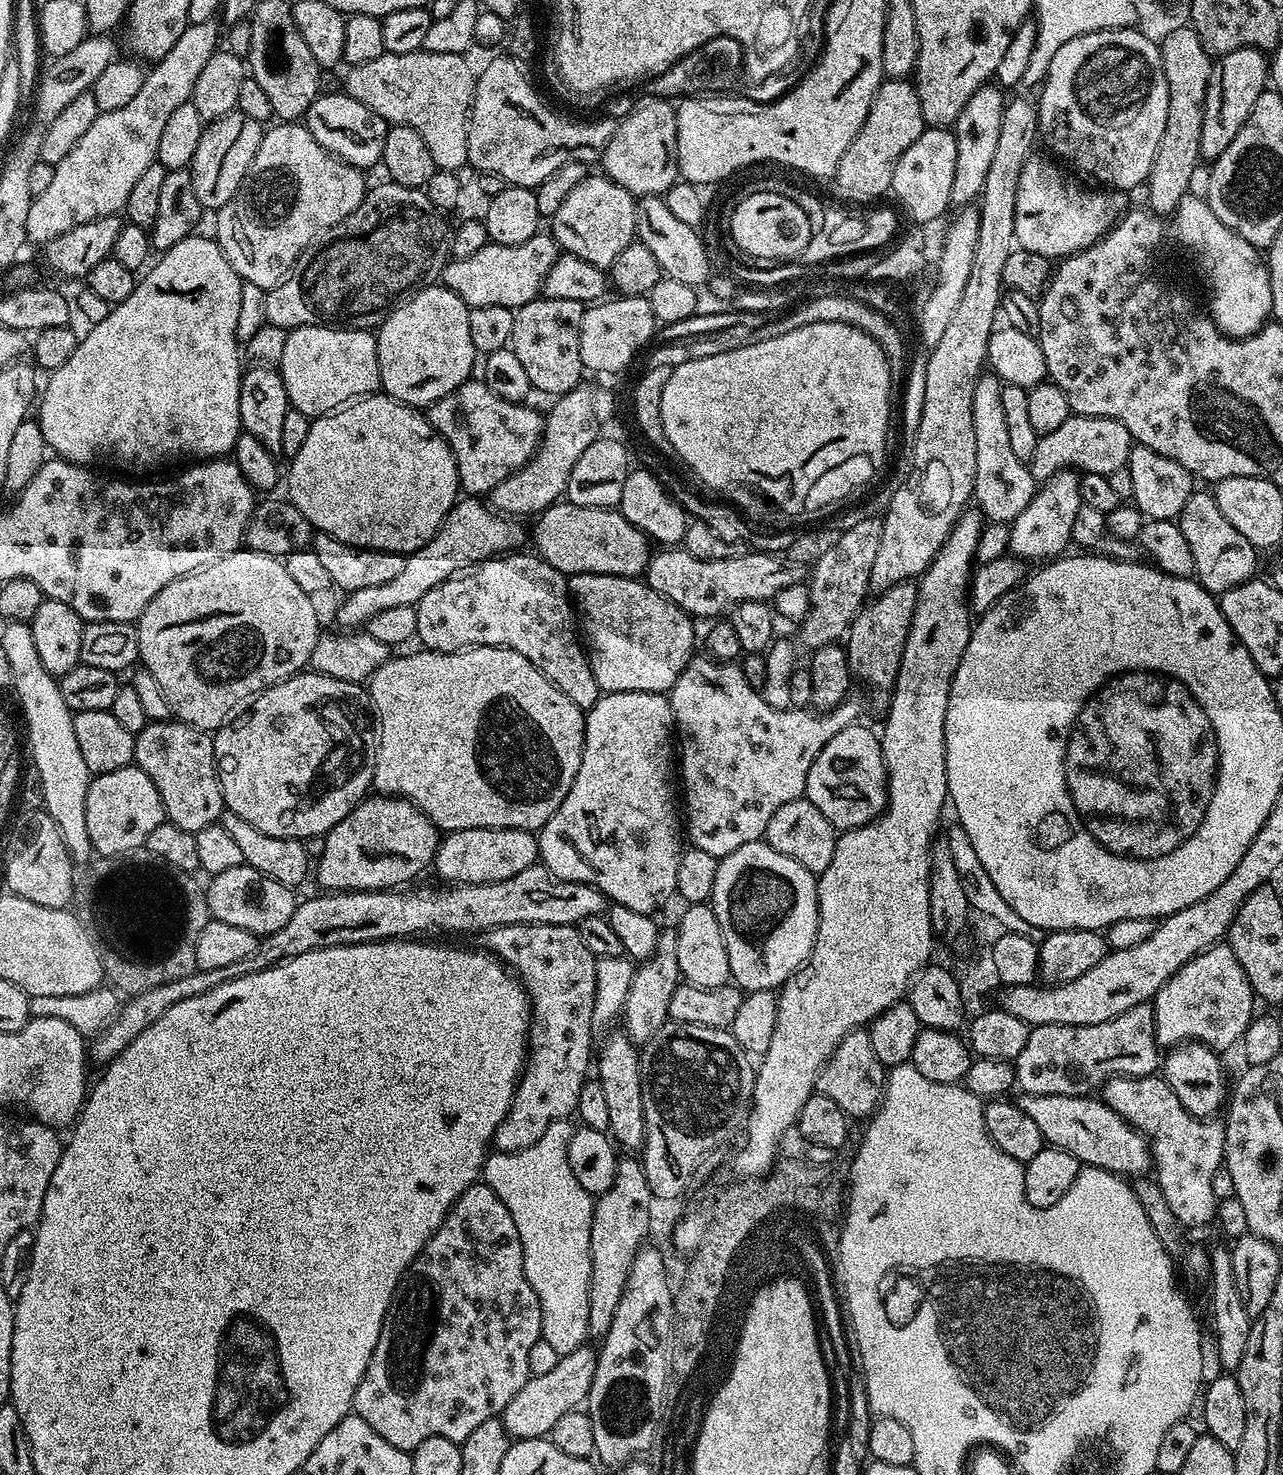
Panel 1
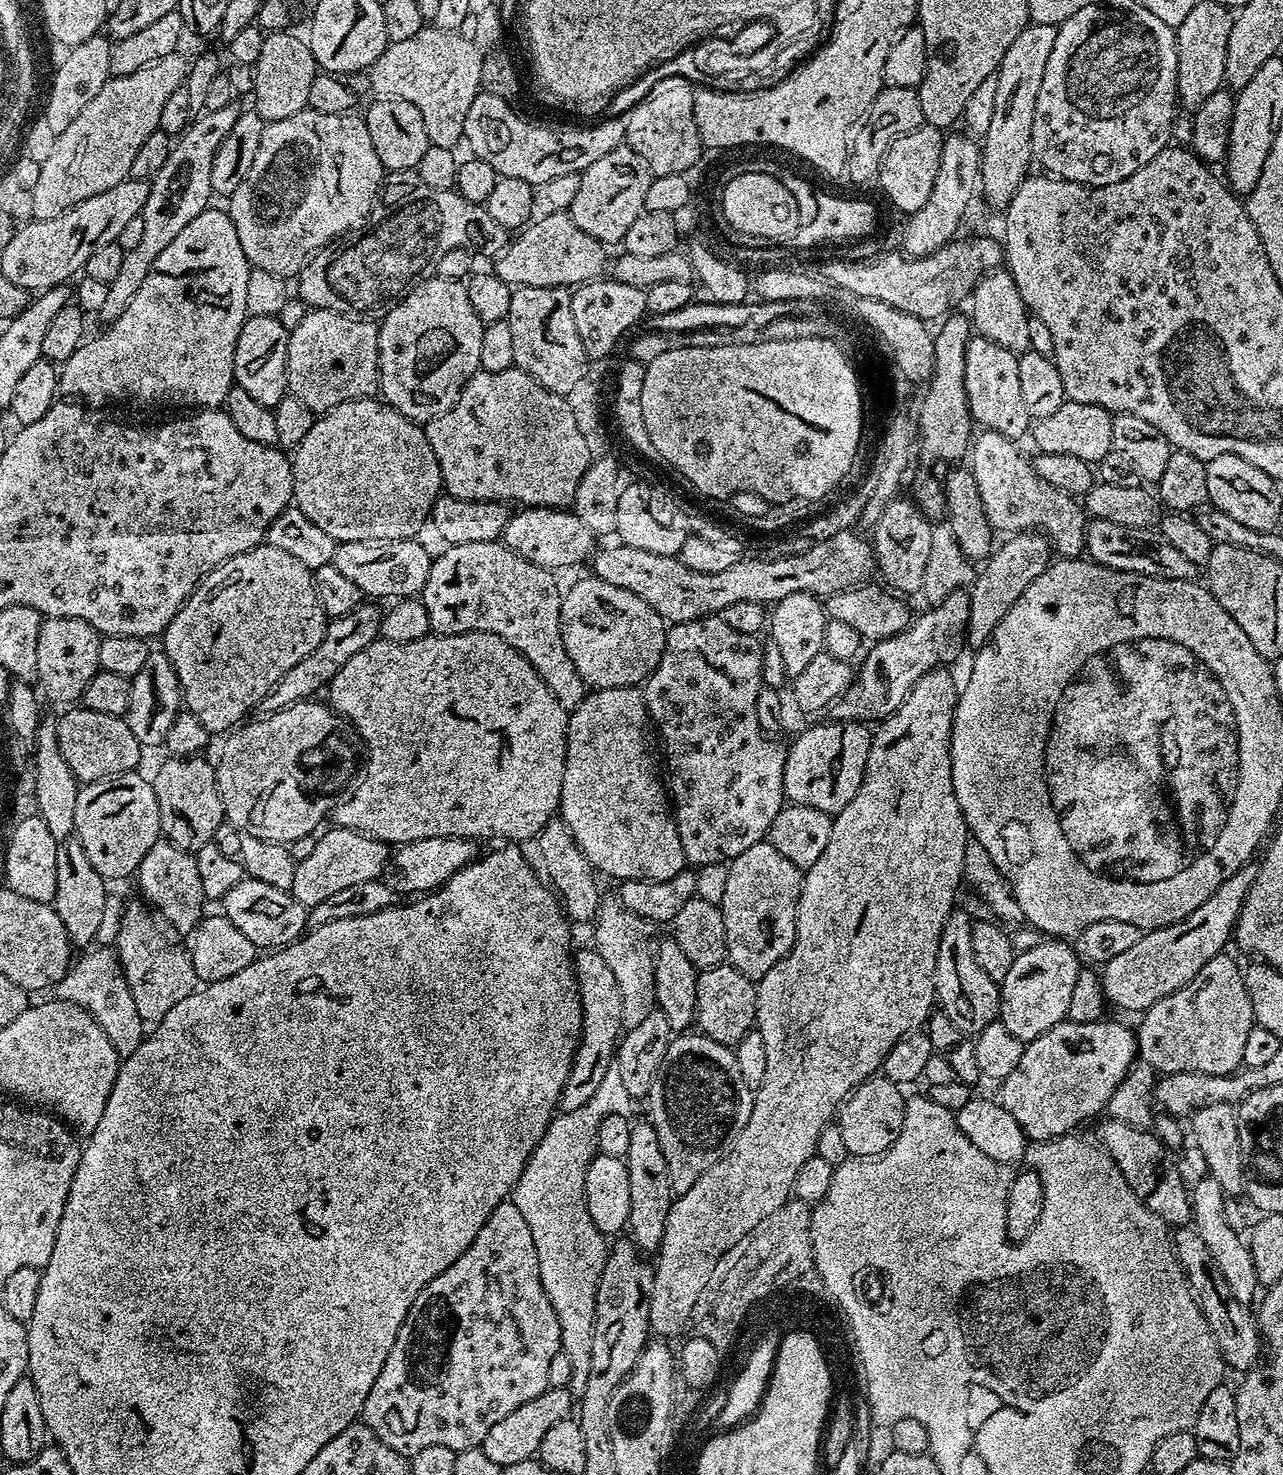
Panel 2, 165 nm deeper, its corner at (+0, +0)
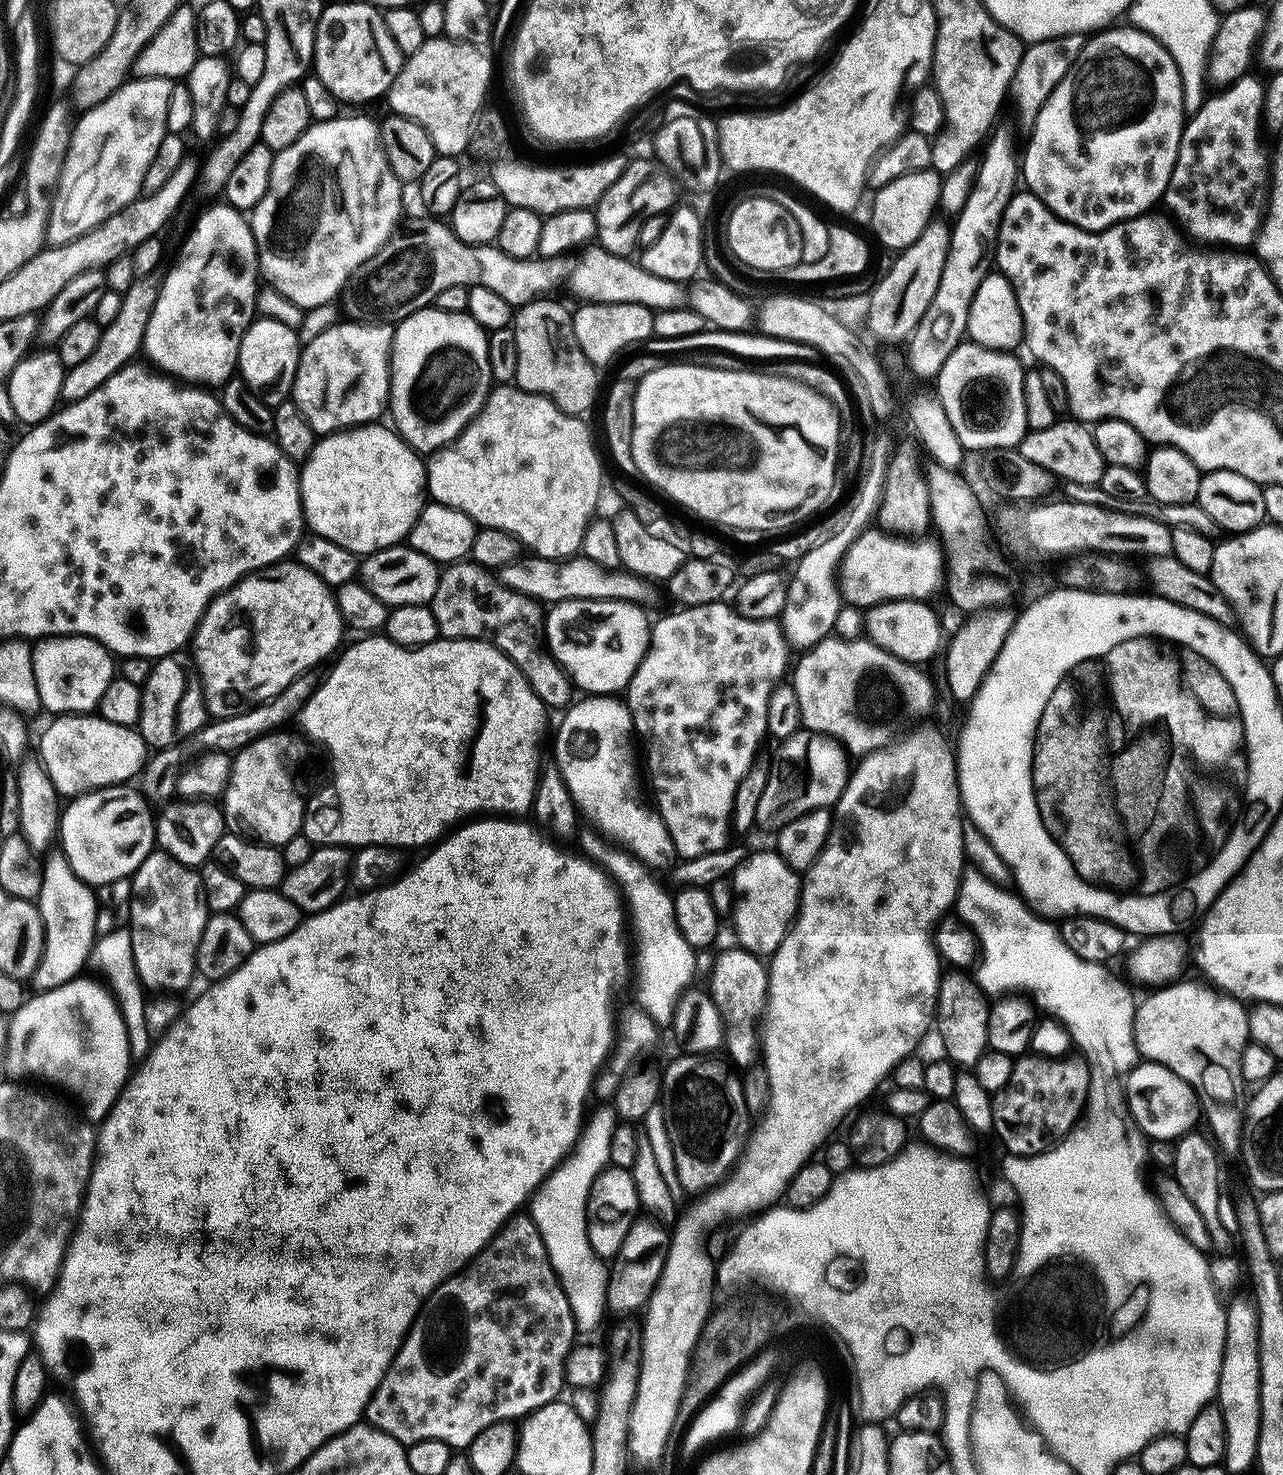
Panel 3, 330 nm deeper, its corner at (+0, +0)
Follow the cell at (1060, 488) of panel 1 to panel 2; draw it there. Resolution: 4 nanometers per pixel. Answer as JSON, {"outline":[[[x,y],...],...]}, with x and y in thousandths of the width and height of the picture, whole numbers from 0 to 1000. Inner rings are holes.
{"outline":[[[807,360],[789,362],[783,366],[786,367],[779,372],[777,371],[766,380],[767,388],[761,387],[760,393],[756,397],[758,407],[756,408],[753,434],[757,439],[758,437],[758,440],[761,441],[766,439],[770,436],[774,427],[776,426],[776,422],[783,418],[784,414],[787,414],[787,411],[790,411],[790,408],[793,408],[797,400],[800,400],[800,397],[803,397],[803,395],[806,395],[806,392],[809,392],[809,389],[814,388],[821,379],[821,372],[818,371],[818,367]]]}

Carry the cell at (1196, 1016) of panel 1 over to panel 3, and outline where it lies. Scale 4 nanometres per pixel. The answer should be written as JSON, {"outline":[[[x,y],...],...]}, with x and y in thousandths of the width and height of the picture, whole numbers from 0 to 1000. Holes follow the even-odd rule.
{"outline":[[[914,666],[902,669],[885,682],[883,705],[892,719],[909,723],[921,731],[938,746],[938,756],[948,764],[947,772],[964,775],[965,765],[960,763],[959,748],[966,740],[968,712],[974,707],[973,684],[962,675],[938,667]]]}

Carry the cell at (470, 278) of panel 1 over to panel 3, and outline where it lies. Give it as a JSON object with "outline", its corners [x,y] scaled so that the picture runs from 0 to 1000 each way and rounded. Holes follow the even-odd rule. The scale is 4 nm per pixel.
{"outline":[[[467,167],[456,167],[452,172],[452,177],[446,179],[444,193],[446,193],[447,197],[453,201],[451,202],[453,204],[461,205],[463,199],[469,198],[469,206],[491,205],[507,209],[510,206],[522,206],[524,207],[524,201],[532,201],[530,193],[524,195],[526,193],[525,191],[518,190],[516,188],[505,185],[495,176],[479,174],[477,171],[473,171]]]}

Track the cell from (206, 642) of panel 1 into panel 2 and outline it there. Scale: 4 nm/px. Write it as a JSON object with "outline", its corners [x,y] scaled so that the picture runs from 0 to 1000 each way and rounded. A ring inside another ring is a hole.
{"outline":[[[208,367],[202,369],[159,391],[131,422],[126,430],[126,441],[136,452],[136,457],[139,457],[143,479],[161,492],[162,497],[175,498],[183,494],[199,477],[205,478],[220,457],[232,452],[251,435],[254,418],[245,400],[243,388],[244,386],[235,384],[223,373]]]}

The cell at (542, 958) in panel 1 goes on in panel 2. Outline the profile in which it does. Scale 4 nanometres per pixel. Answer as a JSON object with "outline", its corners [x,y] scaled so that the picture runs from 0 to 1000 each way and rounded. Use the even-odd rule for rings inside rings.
{"outline":[[[458,641],[447,648],[449,669],[452,677],[454,696],[452,706],[449,708],[449,715],[446,717],[446,725],[438,736],[435,745],[436,754],[451,753],[451,750],[457,750],[460,744],[463,744],[463,739],[469,734],[469,731],[478,723],[480,708],[485,702],[483,694],[486,692],[488,684],[485,679],[485,674],[482,671],[482,663],[479,663],[475,655],[469,652],[464,642]]]}

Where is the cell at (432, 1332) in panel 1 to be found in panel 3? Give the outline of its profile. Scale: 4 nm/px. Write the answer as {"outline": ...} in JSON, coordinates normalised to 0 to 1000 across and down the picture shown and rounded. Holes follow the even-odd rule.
{"outline":[[[403,823],[384,838],[383,841],[368,854],[368,856],[365,859],[345,868],[334,878],[324,895],[320,899],[318,906],[313,910],[310,918],[302,925],[298,937],[293,940],[290,947],[287,948],[286,965],[289,965],[291,968],[304,972],[304,975],[307,975],[311,979],[316,980],[330,976],[344,976],[353,983],[364,982],[365,980],[369,978],[369,975],[373,975],[373,972],[376,972],[376,969],[379,969],[379,967],[387,964],[401,963],[401,960],[408,961],[416,955],[430,951],[437,946],[436,943],[440,941],[440,924],[442,923],[443,916],[445,915],[446,911],[449,908],[451,908],[451,904],[444,888],[444,883],[441,883],[441,877],[432,864],[430,856],[427,854],[426,845],[419,837],[419,831],[416,831],[414,824]]]}

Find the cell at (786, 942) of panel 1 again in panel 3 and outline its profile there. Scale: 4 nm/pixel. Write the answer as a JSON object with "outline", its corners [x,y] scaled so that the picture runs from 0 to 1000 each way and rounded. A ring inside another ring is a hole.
{"outline":[[[604,577],[589,578],[580,583],[569,594],[572,615],[569,622],[574,626],[573,639],[581,645],[593,649],[601,649],[617,628],[624,614],[624,595]]]}

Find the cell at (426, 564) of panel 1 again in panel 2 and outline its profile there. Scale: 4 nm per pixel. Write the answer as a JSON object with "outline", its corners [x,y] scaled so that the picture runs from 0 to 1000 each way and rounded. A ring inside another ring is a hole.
{"outline":[[[281,408],[276,414],[273,414],[273,416],[269,418],[260,418],[255,421],[253,429],[251,430],[251,435],[248,435],[248,438],[242,443],[239,443],[239,446],[235,446],[235,449],[232,449],[232,452],[229,452],[226,454],[223,454],[223,457],[220,457],[220,460],[212,466],[211,471],[206,474],[204,480],[207,483],[214,483],[216,480],[225,480],[227,477],[231,477],[233,475],[242,475],[247,471],[246,468],[255,467],[259,463],[259,460],[263,457],[263,454],[267,454],[267,452],[270,449],[273,449],[273,446],[276,446],[276,443],[279,443],[279,441],[285,441],[285,438],[291,437],[296,431],[296,419],[297,413],[293,413],[290,408]]]}

